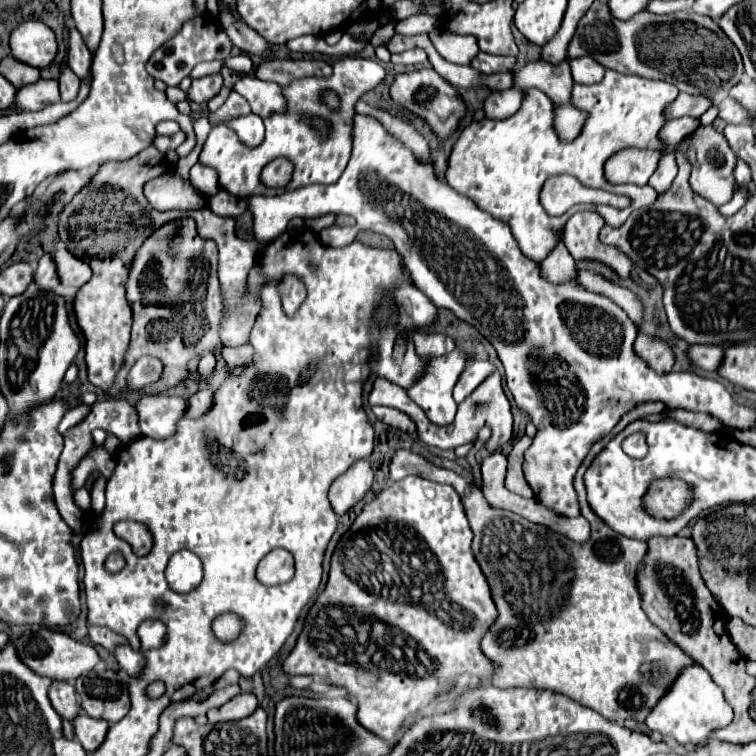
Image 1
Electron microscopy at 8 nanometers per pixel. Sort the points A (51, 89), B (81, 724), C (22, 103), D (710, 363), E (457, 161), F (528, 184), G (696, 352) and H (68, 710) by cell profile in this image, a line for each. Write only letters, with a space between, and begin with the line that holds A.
A C
B
D G
E F
H

